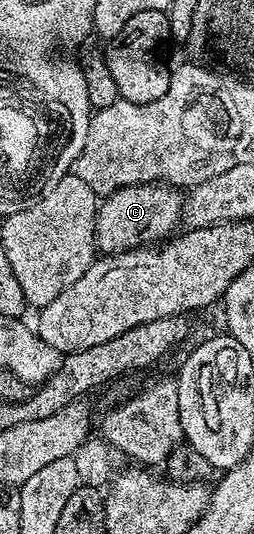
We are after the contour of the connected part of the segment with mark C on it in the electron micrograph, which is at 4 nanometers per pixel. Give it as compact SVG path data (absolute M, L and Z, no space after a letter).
M164 182L129 185L100 201L97 209L97 246L105 254L153 246L170 239L182 227L181 220L183 224L182 189Z

